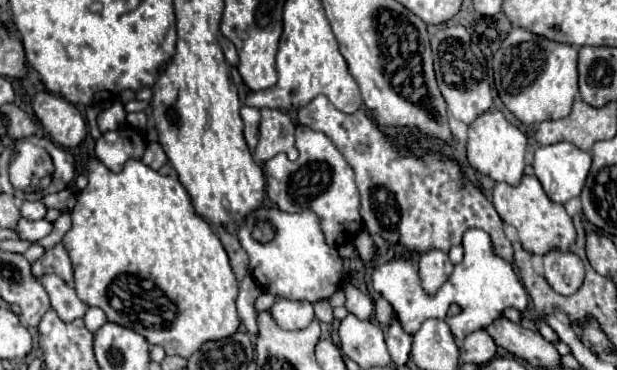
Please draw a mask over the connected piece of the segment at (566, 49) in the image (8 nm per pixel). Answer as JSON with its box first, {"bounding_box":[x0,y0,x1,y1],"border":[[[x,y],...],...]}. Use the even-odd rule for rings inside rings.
{"bounding_box":[494,27,578,125],"border":[[[514,27],[494,53],[494,85],[514,117],[526,125],[548,119],[562,119],[570,113],[578,93],[578,49],[542,39],[522,27]]]}

